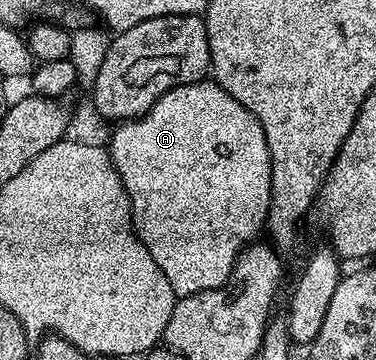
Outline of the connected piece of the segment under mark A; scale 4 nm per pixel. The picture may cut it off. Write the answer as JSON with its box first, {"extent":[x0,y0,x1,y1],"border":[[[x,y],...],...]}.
{"extent":[107,80,271,296],"border":[[[212,80],[192,82],[186,86],[173,86],[162,96],[148,112],[139,118],[120,123],[116,127],[113,139],[107,142],[109,155],[113,158],[115,168],[125,185],[129,203],[133,209],[133,229],[137,231],[137,239],[151,252],[151,260],[159,264],[163,276],[167,276],[167,284],[178,296],[198,294],[208,290],[220,290],[233,272],[233,265],[241,251],[254,241],[257,233],[266,229],[271,204],[271,156],[267,148],[267,136],[263,136],[263,128],[259,120],[250,110],[243,108],[239,100],[235,100],[221,86]]]}

